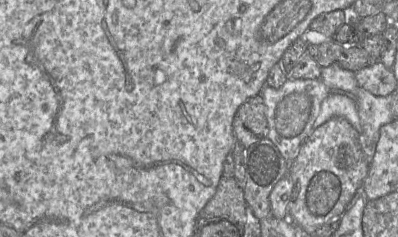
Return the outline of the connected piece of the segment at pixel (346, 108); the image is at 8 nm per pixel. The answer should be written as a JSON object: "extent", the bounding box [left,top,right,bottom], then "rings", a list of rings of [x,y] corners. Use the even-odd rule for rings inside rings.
{"extent":[314,92,361,133],"rings":[[[331,92],[322,102],[318,117],[314,122],[314,129],[333,117],[345,118],[361,133],[361,122],[355,99],[339,92]]]}

